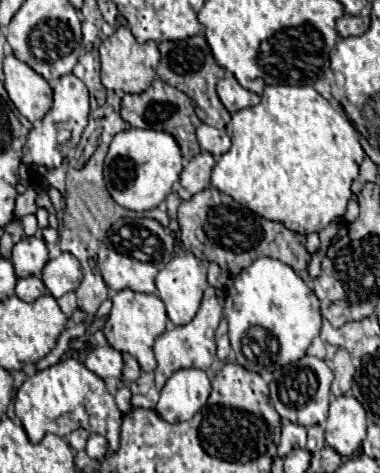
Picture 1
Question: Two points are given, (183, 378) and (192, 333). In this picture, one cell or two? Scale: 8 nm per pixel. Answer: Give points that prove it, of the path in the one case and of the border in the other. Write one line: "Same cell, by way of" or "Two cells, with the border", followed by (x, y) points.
Two cells, with the border (157, 393), (162, 390), (166, 381), (178, 369), (196, 368), (208, 371)

